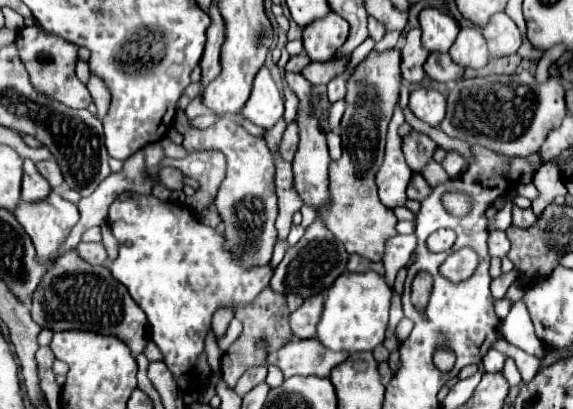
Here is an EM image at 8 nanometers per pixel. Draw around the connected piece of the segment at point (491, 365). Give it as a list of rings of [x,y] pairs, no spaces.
[[[492,348],[492,350],[482,358],[482,364],[484,364],[484,370],[486,370],[486,372],[498,372],[498,374],[502,374],[506,360],[508,360],[506,354],[502,354],[502,352],[498,352],[498,350]]]

